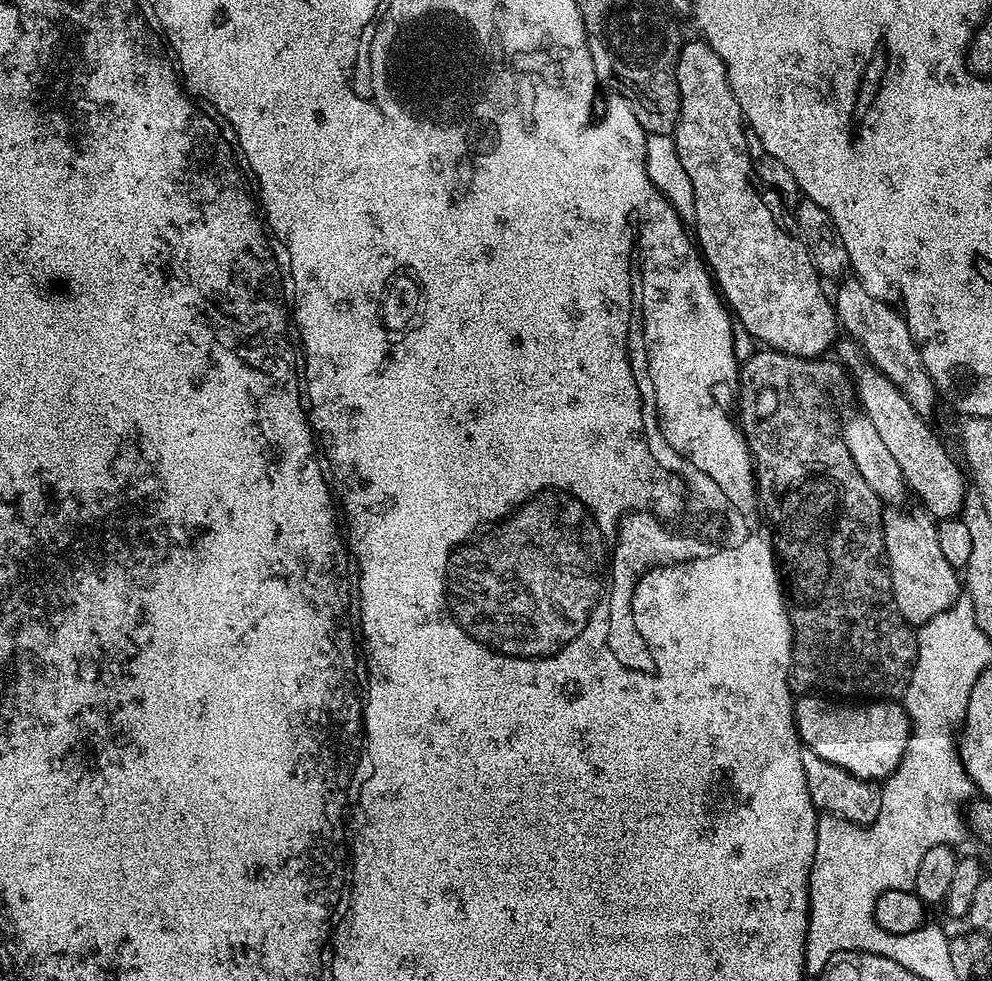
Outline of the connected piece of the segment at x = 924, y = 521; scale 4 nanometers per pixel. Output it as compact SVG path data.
M888 510L883 513L882 519L884 522L884 556L888 566L888 573L892 579L892 593L894 594L894 602L898 606L898 610L902 614L902 618L907 620L913 626L924 624L930 618L934 618L934 614L940 614L942 610L946 610L955 602L961 599L962 596L962 580L958 575L957 569L950 566L950 562L946 562L946 557L942 554L942 549L938 547L938 534L936 533L937 521L929 516L923 510L915 510L916 512L896 512L900 510Z

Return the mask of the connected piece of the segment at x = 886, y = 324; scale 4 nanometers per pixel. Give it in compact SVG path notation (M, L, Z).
M844 278L839 284L840 289L837 290L836 296L834 292L834 307L839 327L843 331L845 328L848 331L845 333L868 355L868 361L878 370L882 370L882 374L886 374L890 382L894 382L894 386L903 394L906 402L914 406L919 416L931 417L931 412L936 408L936 400L938 401L936 384L922 366L920 352L912 340L904 317L886 301L874 298L874 294L870 294L870 290L866 290L866 286L862 286L859 280Z

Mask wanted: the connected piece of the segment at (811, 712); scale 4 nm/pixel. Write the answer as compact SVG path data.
M816 694L795 697L792 717L801 745L818 760L825 760L852 776L883 782L902 762L908 749L910 721L903 703L895 700L873 700L844 704L840 698L821 698Z

